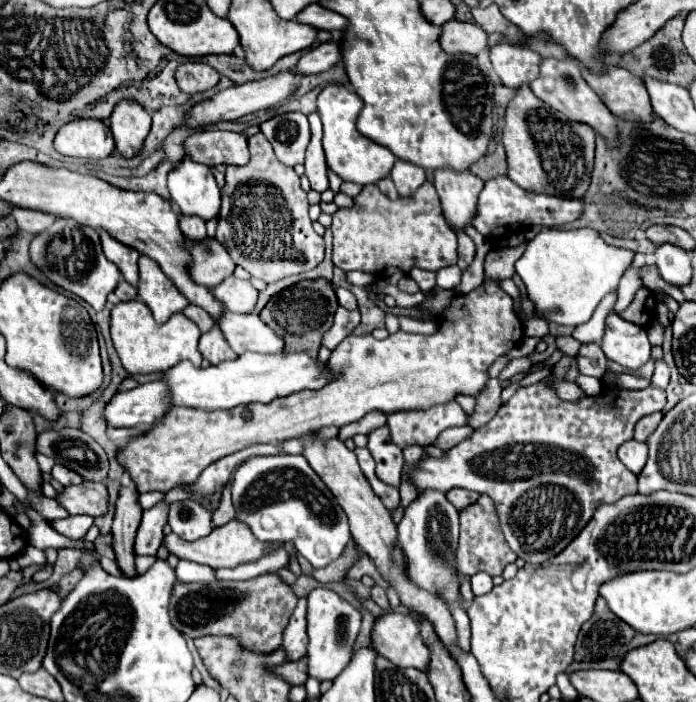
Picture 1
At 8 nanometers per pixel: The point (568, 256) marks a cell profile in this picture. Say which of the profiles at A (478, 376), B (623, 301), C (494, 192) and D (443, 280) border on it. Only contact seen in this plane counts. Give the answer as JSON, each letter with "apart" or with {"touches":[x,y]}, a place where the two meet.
{"A":{"touches":[520,257]},"B":{"touches":[621,278]},"C":{"touches":[552,226]},"D":"apart"}

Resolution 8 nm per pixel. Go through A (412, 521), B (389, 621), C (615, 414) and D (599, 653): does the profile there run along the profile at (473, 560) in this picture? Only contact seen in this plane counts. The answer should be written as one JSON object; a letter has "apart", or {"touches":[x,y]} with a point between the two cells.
{"A":{"touches":[456,546]},"B":"apart","C":{"touches":[500,523]},"D":"apart"}

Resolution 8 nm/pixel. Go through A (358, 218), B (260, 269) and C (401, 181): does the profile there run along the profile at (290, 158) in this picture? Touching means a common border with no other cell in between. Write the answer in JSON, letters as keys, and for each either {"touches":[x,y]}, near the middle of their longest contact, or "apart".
{"A":"apart","B":{"touches":[274,151]},"C":"apart"}

